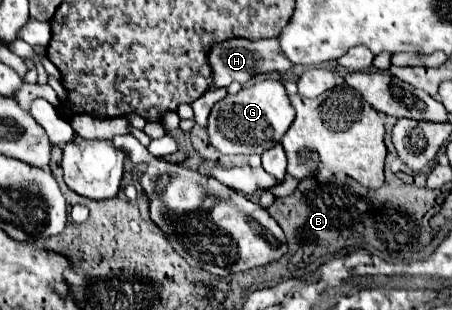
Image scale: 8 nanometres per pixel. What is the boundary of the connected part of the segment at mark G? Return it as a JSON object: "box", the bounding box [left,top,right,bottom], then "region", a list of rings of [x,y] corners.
{"box":[208,80,294,156],"region":[[[262,80],[252,86],[242,88],[238,94],[226,96],[214,104],[214,110],[208,118],[208,136],[210,144],[224,156],[250,156],[262,154],[276,146],[294,120],[294,108],[288,100],[288,94],[278,80]]]}

